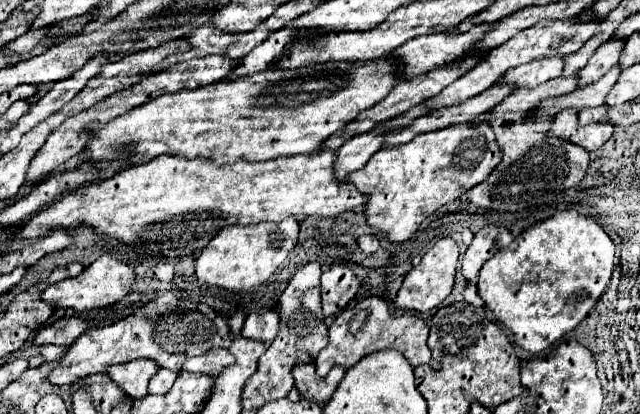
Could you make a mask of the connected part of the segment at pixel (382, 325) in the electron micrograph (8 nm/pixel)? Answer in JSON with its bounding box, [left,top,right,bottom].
[316,296,434,376]

